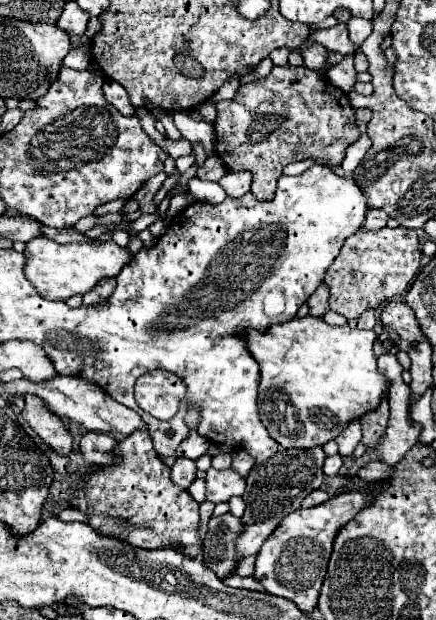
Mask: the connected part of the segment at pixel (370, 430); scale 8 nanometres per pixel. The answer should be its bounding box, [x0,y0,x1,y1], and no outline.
[360,400,388,448]

